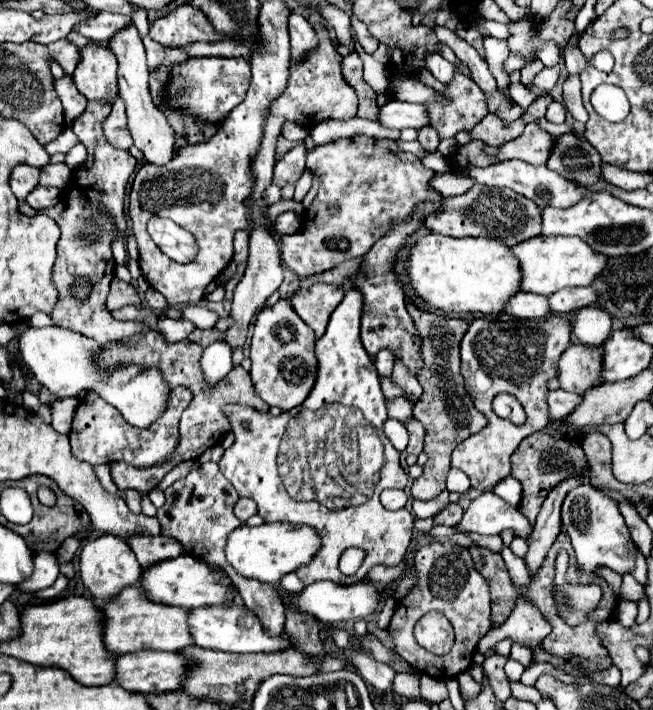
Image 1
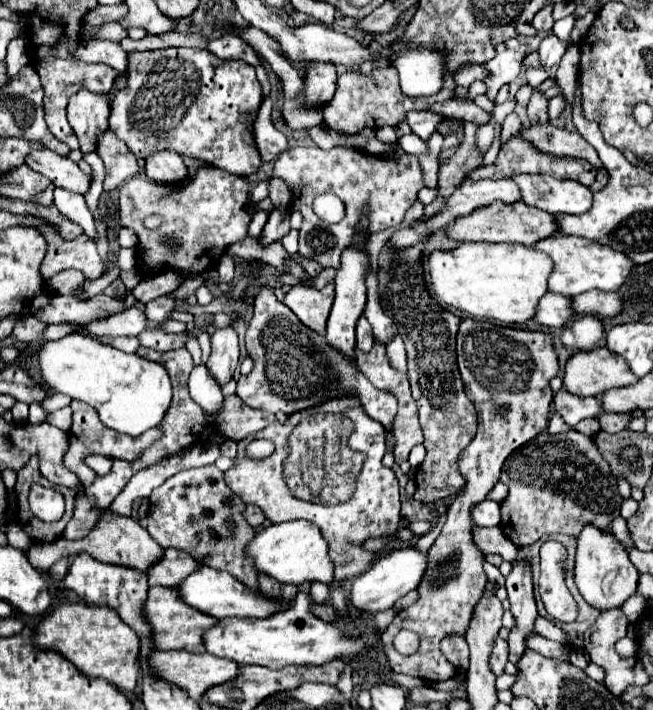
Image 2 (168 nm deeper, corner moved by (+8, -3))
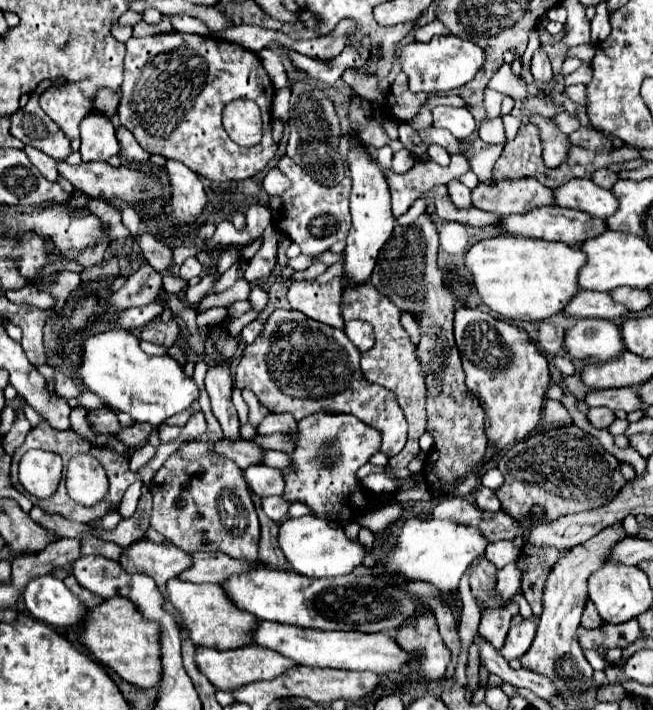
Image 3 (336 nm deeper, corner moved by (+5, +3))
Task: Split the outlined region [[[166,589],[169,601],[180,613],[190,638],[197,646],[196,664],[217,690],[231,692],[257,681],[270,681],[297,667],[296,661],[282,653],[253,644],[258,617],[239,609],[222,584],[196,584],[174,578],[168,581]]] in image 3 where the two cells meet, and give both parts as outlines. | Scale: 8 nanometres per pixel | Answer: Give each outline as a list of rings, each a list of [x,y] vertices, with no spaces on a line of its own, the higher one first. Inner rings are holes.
[[[174,578],[168,581],[166,589],[169,601],[180,613],[182,622],[196,646],[227,650],[253,644],[253,636],[259,623],[258,617],[239,609],[222,588],[222,584],[196,584]]]
[[[256,644],[227,650],[197,646],[195,659],[201,673],[214,685],[214,688],[227,692],[235,691],[239,687],[257,681],[276,679],[284,672],[288,672],[288,669],[297,667],[296,661],[293,661],[293,659],[285,657],[282,653],[277,653],[272,649],[256,646]]]

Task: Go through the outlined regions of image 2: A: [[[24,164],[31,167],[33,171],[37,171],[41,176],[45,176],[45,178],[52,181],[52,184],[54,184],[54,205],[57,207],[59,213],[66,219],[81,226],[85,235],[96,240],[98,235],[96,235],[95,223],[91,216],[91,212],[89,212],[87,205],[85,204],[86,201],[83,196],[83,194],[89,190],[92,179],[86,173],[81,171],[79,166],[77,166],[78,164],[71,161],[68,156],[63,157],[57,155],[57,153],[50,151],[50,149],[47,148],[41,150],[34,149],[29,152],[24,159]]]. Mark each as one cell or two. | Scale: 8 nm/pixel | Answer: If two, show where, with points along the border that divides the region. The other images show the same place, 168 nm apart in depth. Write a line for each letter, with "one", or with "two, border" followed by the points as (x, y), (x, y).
A: two, border (54, 186), (61, 186), (82, 194)

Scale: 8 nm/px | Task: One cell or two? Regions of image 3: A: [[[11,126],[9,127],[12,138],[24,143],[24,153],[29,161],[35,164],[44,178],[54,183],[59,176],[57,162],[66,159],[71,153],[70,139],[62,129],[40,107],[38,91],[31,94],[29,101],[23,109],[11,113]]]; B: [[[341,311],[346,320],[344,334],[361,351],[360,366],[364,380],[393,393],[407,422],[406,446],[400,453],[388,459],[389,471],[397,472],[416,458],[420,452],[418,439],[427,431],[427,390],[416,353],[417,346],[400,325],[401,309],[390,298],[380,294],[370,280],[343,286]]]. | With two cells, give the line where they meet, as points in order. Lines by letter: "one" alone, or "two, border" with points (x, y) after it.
A: two, border (24, 146), (30, 144), (48, 154), (56, 162)
B: two, border (346, 321), (348, 319), (360, 319), (372, 328), (374, 343), (366, 351), (361, 352)

